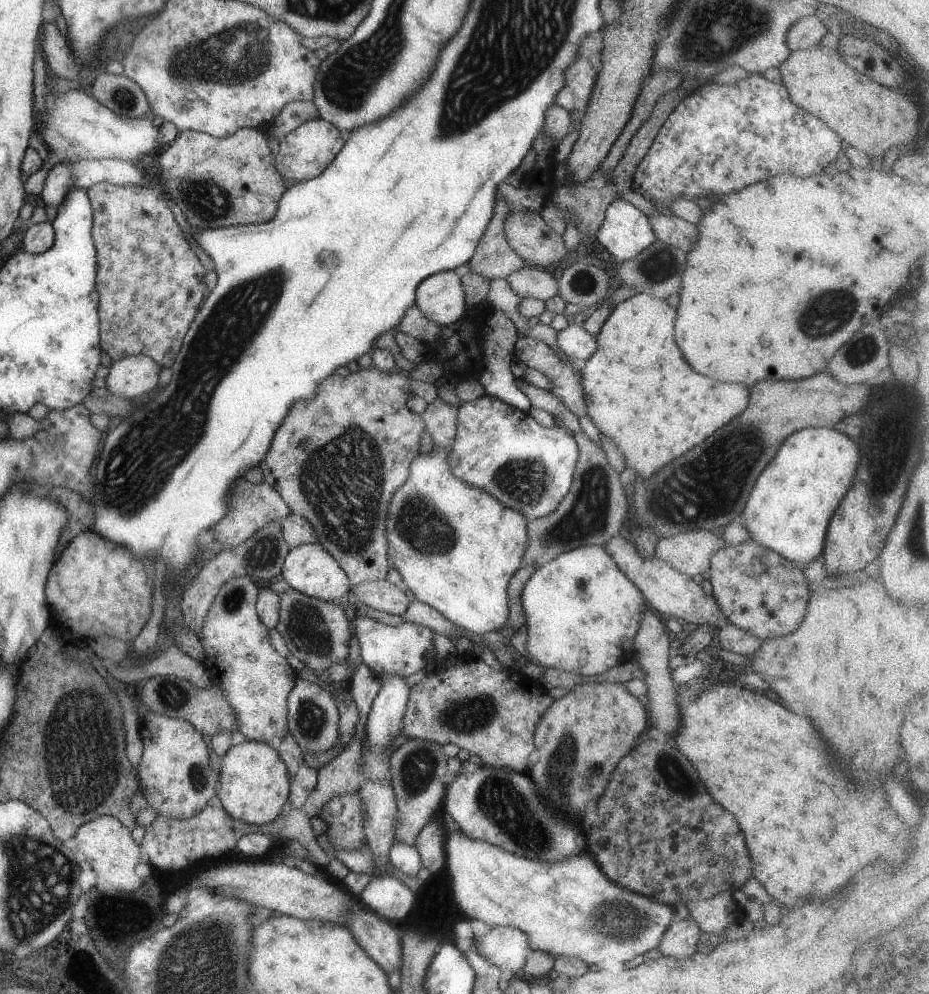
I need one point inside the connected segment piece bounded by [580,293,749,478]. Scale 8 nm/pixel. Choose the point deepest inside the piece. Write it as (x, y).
(640, 392)

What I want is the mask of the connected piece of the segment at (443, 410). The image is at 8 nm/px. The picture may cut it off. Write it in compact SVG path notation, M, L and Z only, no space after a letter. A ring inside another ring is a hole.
M440 397L427 404L420 415L424 420L425 430L432 436L435 447L450 448L457 431L457 412L459 410Z

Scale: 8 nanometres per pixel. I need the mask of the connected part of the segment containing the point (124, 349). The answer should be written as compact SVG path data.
M160 178L152 180L155 186L131 186L131 187L119 187L116 185L108 184L106 181L93 184L86 189L88 193L92 208L93 208L93 227L92 236L97 250L97 277L96 284L98 292L100 292L100 344L104 352L108 353L108 356L113 361L120 360L127 355L146 355L153 358L161 368L171 368L176 360L178 352L180 352L180 346L182 346L182 340L184 340L184 334L188 332L188 326L190 322L196 318L196 312L201 307L202 300L204 300L204 292L208 292L207 286L204 282L204 275L206 269L202 265L200 258L196 255L196 252L192 250L190 242L185 239L182 230L178 223L174 219L172 210L168 206L168 200L170 200L165 186L160 182Z

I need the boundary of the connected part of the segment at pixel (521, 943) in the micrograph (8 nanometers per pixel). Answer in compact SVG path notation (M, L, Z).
M495 926L477 938L477 951L505 975L519 972L524 966L525 958L530 950L532 949L529 947L529 936L514 927Z

